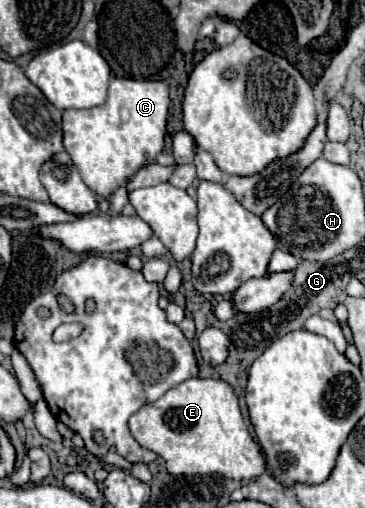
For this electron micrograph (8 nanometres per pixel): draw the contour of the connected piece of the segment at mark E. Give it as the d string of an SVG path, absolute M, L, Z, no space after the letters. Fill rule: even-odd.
M186 379L158 401L138 409L128 419L128 427L144 449L164 459L170 475L218 473L228 479L244 481L268 473L268 459L242 419L238 395L234 387L222 379Z

